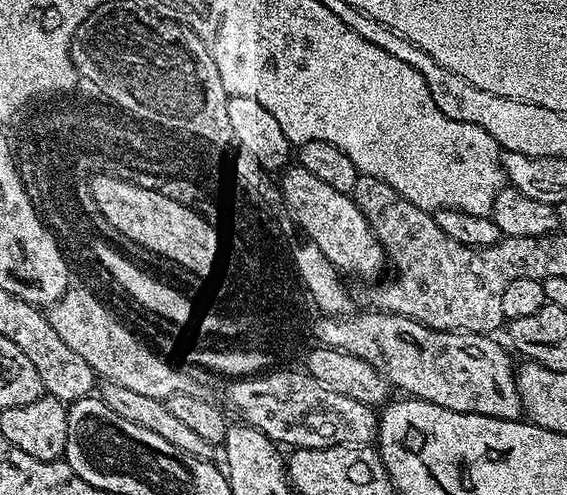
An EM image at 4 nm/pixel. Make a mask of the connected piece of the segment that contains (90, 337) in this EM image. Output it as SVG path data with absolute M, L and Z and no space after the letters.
M69 287L64 296L47 310L46 316L50 327L58 331L66 347L82 355L82 359L86 359L86 363L90 363L96 372L97 378L118 383L118 387L150 395L150 399L162 402L167 402L168 398L179 393L197 392L196 381L187 373L187 368L184 370L171 365L167 356L161 355L147 341L137 336L123 320L120 322L90 290Z

